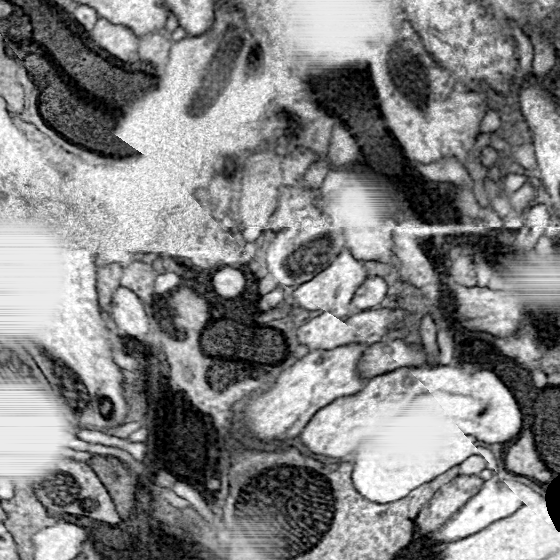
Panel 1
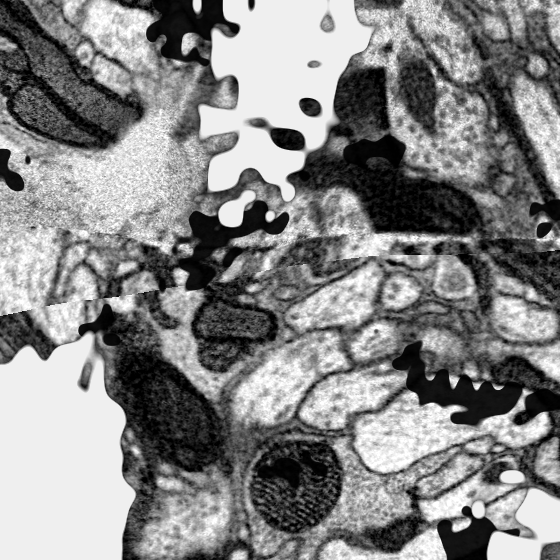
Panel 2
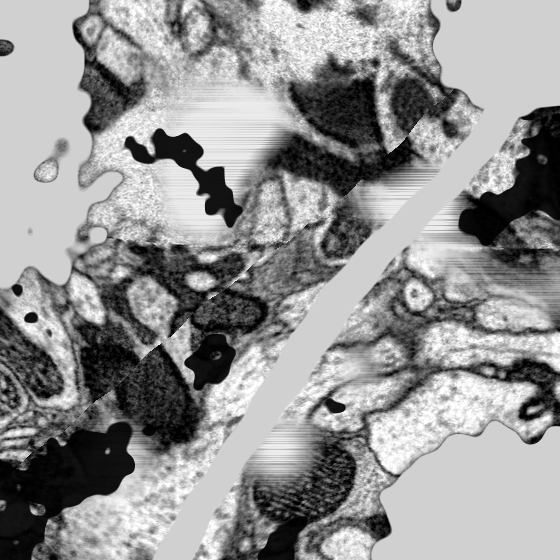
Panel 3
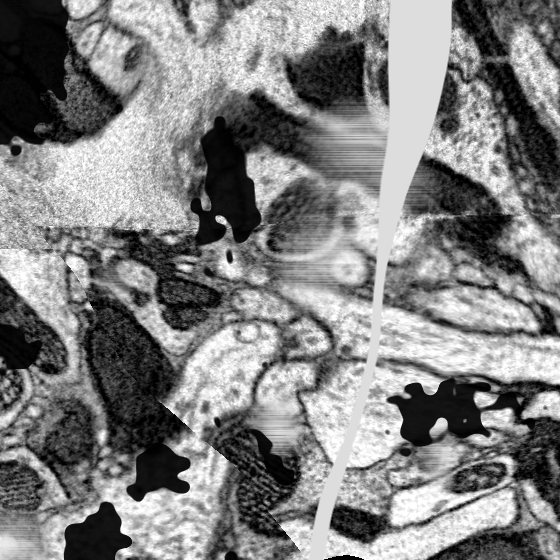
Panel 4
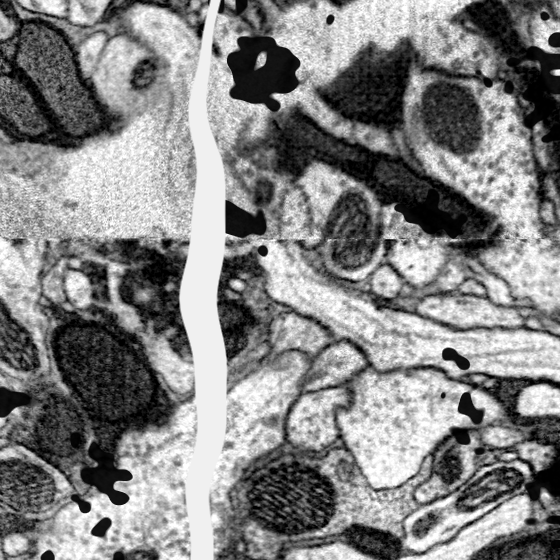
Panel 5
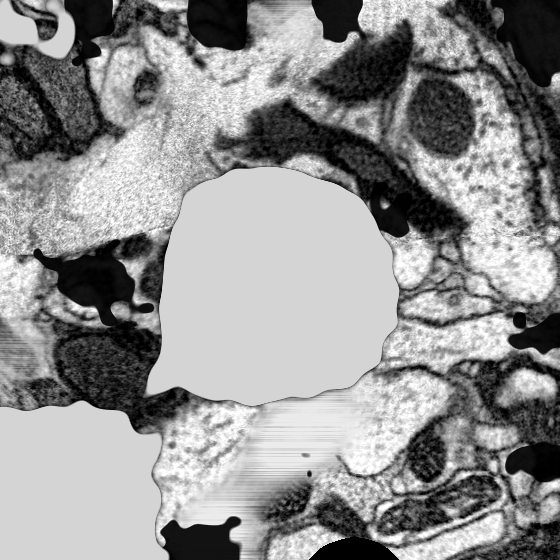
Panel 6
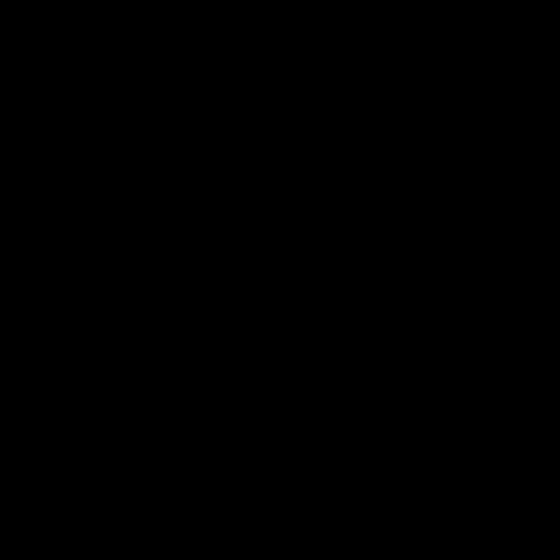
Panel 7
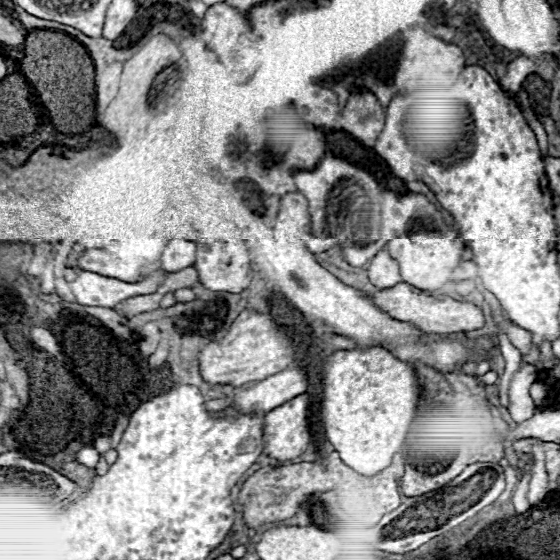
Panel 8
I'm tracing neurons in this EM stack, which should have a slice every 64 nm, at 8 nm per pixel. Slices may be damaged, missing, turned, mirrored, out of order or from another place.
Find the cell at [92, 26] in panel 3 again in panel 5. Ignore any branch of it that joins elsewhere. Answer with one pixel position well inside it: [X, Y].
[89, 52]

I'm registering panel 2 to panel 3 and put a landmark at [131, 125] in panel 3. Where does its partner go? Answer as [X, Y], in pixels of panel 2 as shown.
[135, 140]

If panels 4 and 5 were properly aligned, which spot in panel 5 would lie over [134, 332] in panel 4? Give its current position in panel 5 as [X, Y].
[137, 365]

